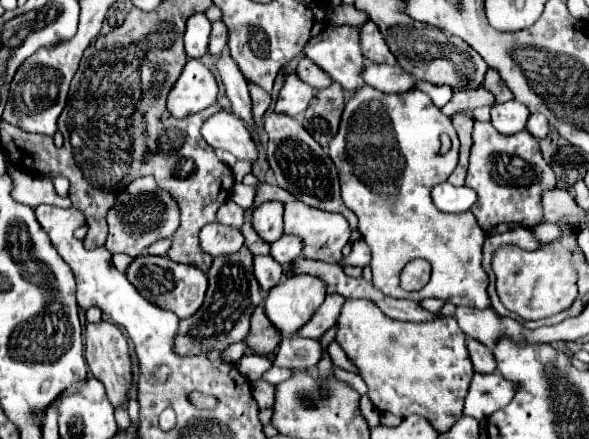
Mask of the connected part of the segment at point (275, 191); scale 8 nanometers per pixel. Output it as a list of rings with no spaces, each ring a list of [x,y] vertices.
[[[263,183],[263,185],[257,189],[257,197],[255,197],[253,207],[257,207],[257,205],[261,205],[261,203],[267,201],[281,201],[287,203],[293,201],[293,195],[289,195],[289,191],[277,187],[277,185],[267,185],[267,183]]]

